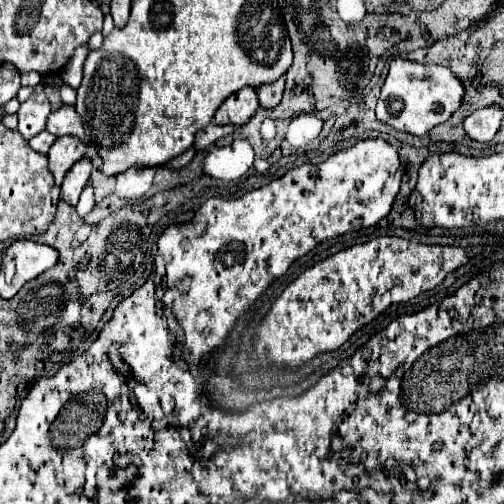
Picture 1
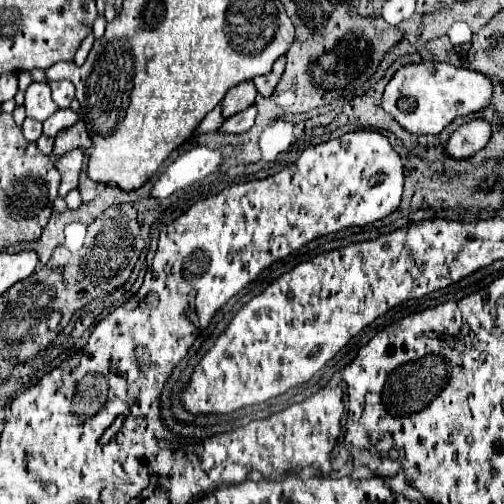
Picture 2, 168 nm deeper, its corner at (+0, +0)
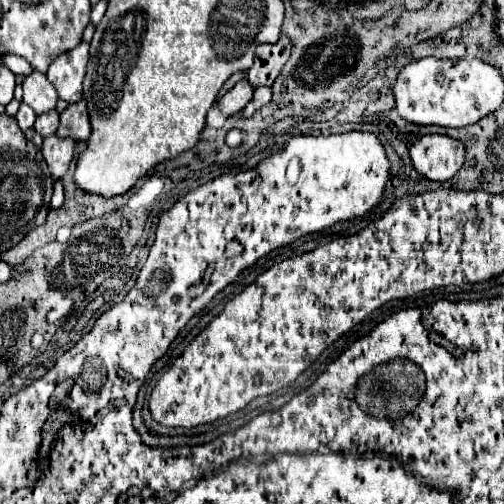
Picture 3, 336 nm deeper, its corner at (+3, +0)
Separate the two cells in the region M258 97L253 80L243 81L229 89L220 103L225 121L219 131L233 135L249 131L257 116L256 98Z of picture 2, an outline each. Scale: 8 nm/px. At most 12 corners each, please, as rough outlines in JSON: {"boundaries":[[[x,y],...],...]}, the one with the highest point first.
{"boundaries":[[[253,80],[238,83],[220,103],[227,119],[256,104]],[[258,107],[224,119],[219,131],[243,134],[253,127]]]}

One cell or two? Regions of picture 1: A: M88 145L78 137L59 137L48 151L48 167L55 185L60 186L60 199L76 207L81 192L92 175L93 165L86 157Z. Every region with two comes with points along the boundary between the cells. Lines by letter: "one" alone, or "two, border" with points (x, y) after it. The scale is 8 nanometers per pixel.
A: two, border (85, 156), (64, 175), (60, 186)

